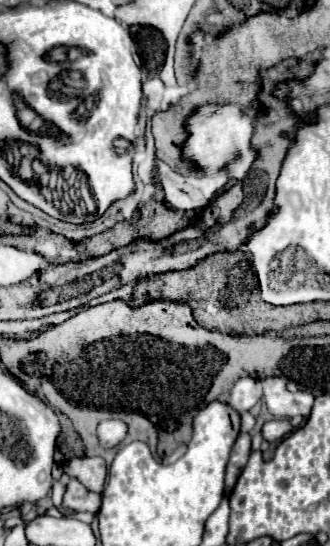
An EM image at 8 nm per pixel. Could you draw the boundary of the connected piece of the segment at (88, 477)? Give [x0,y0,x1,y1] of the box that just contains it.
[64,457,106,491]

